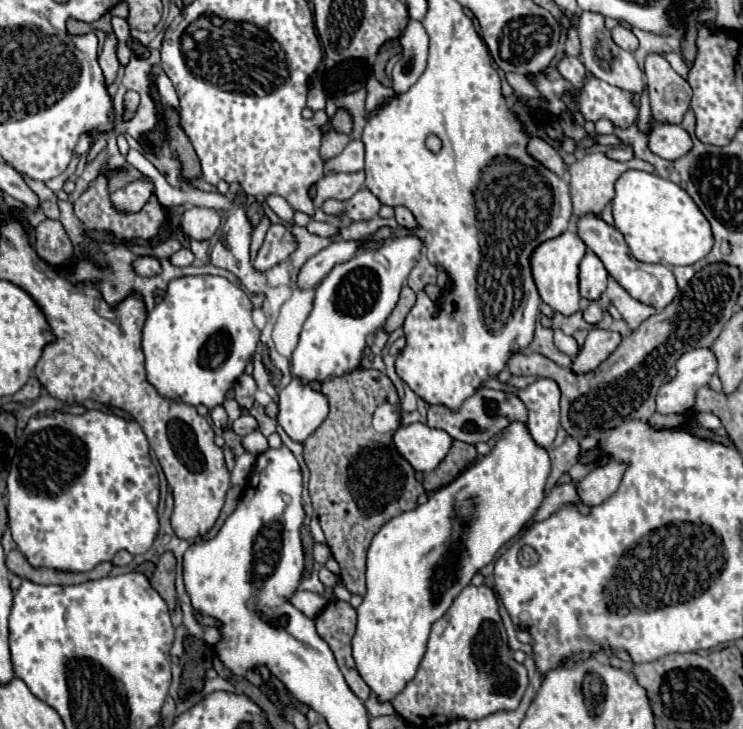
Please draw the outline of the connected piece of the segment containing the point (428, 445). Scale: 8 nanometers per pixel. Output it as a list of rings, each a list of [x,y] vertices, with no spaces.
[[[427,424],[401,426],[395,436],[395,446],[417,472],[431,472],[447,456],[453,438],[445,430],[429,428]]]

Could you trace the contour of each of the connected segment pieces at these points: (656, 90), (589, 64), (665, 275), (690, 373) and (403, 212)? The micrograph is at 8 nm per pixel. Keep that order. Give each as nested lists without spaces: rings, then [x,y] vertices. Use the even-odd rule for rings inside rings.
[[[661,54],[647,56],[645,74],[653,118],[661,124],[681,124],[693,96],[687,80],[681,78]]]
[[[581,12],[579,14],[579,38],[581,38],[581,60],[587,68],[587,72],[591,72],[593,76],[617,86],[617,88],[623,88],[623,90],[629,90],[633,94],[641,94],[643,88],[645,88],[645,82],[643,82],[643,72],[639,70],[639,64],[635,60],[635,56],[623,48],[619,48],[613,38],[611,38],[611,32],[605,28],[605,18],[599,14],[599,12]]]
[[[589,212],[589,214],[577,218],[577,230],[579,230],[579,238],[601,258],[601,262],[607,268],[607,272],[635,300],[641,300],[643,304],[649,304],[655,310],[661,310],[661,308],[665,308],[675,298],[675,294],[677,294],[677,282],[675,282],[673,272],[667,266],[663,266],[663,264],[645,264],[645,262],[639,262],[637,258],[633,258],[629,254],[629,246],[625,244],[621,232],[615,226],[605,224],[597,214]]]
[[[695,348],[677,360],[677,376],[657,392],[657,412],[681,414],[695,406],[695,394],[707,386],[717,370],[717,358],[711,348]]]
[[[395,206],[395,220],[405,228],[415,228],[417,226],[413,214],[405,206]]]

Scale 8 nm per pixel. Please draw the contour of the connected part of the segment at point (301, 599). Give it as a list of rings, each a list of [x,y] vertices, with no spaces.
[[[295,592],[293,596],[289,596],[289,602],[297,610],[301,610],[307,618],[315,618],[323,610],[323,606],[327,604],[327,600],[323,596],[313,594],[313,592]]]

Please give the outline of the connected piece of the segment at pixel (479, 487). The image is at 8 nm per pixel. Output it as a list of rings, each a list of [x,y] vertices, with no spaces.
[[[513,422],[505,432],[501,432],[489,454],[475,460],[451,484],[433,492],[425,504],[395,516],[375,534],[367,552],[367,592],[357,608],[353,658],[359,674],[379,700],[393,700],[405,684],[413,680],[425,654],[431,624],[439,620],[459,592],[471,584],[473,574],[487,566],[495,558],[497,550],[533,518],[545,498],[549,472],[551,460],[547,450],[535,444],[525,422]]]

